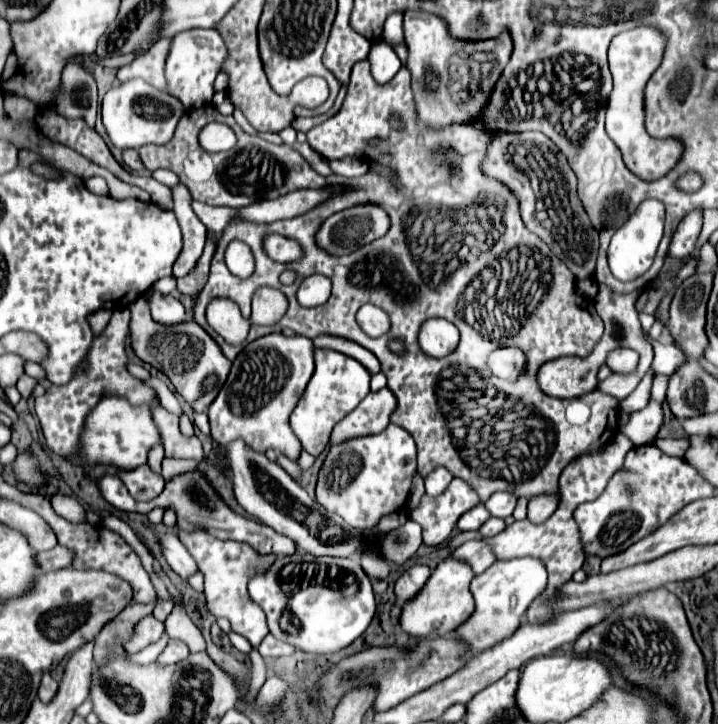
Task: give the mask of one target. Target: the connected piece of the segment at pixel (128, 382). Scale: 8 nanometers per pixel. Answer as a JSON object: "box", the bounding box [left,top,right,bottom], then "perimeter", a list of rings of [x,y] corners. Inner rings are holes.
{"box":[35,309,155,455],"perimeter":[[[119,309],[113,313],[105,331],[93,339],[89,349],[89,365],[87,369],[79,369],[77,375],[67,385],[53,385],[47,389],[43,397],[35,399],[35,411],[41,423],[41,431],[47,447],[57,455],[73,455],[77,453],[77,441],[81,435],[81,427],[89,411],[97,405],[97,399],[103,395],[125,395],[133,405],[151,403],[155,391],[149,385],[143,385],[139,379],[127,373],[127,357],[125,357],[125,339],[129,335],[129,309]]]}

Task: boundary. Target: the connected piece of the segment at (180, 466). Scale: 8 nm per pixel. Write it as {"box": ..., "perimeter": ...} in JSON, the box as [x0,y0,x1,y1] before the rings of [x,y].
{"box":[163,457,197,481],"perimeter":[[[165,457],[163,459],[163,479],[165,481],[169,481],[169,479],[173,479],[175,475],[181,475],[181,473],[189,473],[189,471],[193,471],[197,467],[197,463],[195,461],[189,461],[189,459],[169,459],[169,457]]]}

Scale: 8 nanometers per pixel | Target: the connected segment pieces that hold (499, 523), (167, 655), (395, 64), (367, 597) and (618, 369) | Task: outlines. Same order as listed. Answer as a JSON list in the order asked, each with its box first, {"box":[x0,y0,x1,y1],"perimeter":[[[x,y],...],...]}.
[{"box":[479,517,507,537],"perimeter":[[[491,517],[487,523],[483,523],[483,527],[479,529],[479,533],[481,533],[483,537],[491,537],[491,535],[501,533],[505,527],[507,527],[507,525],[505,525],[503,519],[495,519],[495,517]]]},{"box":[157,639,189,665],"perimeter":[[[169,639],[165,651],[157,657],[157,663],[159,665],[173,665],[173,663],[179,663],[187,657],[189,657],[189,647],[179,639]]]},{"box":[367,41,403,85],"perimeter":[[[383,41],[371,45],[367,59],[371,63],[371,75],[377,85],[387,85],[397,75],[397,71],[403,67],[397,53]]]},{"box":[249,551,377,655],"perimeter":[[[305,551],[279,557],[265,575],[251,579],[249,597],[265,611],[275,639],[315,655],[351,645],[369,627],[377,609],[371,581],[355,557],[315,557]]]},{"box":[607,349,639,373],"perimeter":[[[615,349],[607,355],[607,365],[615,373],[631,373],[637,367],[639,355],[631,349]]]}]

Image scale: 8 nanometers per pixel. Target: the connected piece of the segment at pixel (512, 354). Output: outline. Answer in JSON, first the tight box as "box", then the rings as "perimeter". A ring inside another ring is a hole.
{"box":[487,347,527,381],"perimeter":[[[501,347],[487,357],[487,365],[495,375],[513,375],[513,381],[525,373],[527,357],[519,347]]]}

